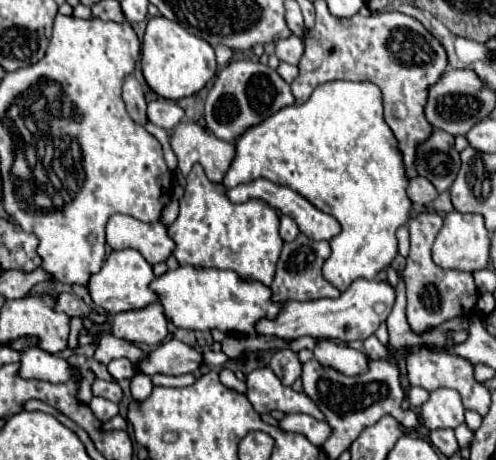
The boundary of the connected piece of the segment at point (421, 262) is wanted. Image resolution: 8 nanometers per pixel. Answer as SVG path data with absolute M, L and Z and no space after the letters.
M421 213L409 221L409 235L411 235L411 251L405 265L405 291L407 291L407 323L415 331L423 331L427 327L439 325L453 317L469 315L475 301L477 301L477 287L473 275L461 271L445 271L437 267L431 259L431 245L437 233L443 227L443 219L437 213Z

